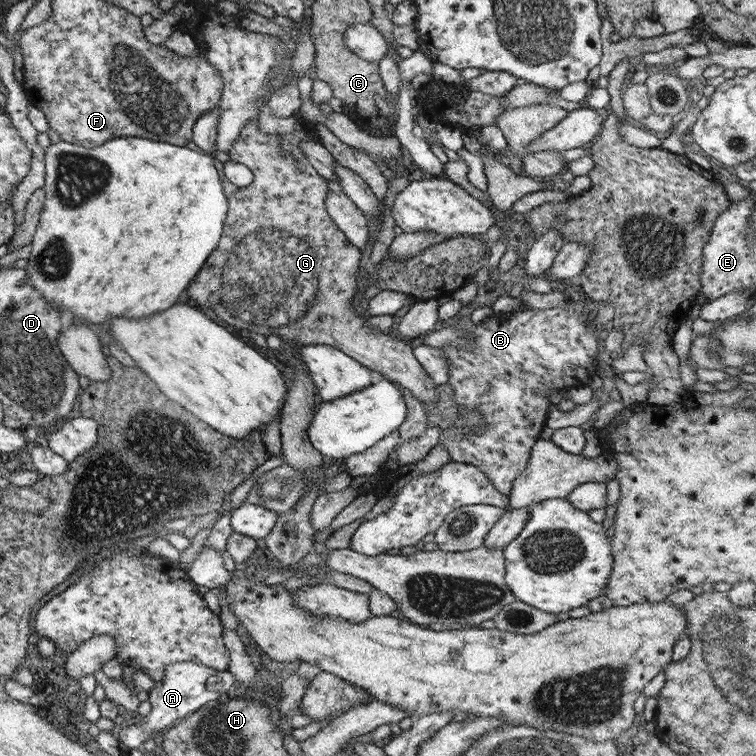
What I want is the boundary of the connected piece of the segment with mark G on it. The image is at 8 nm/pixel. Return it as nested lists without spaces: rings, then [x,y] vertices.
[[[258,118],[252,120],[249,124],[240,132],[237,142],[228,151],[231,160],[244,164],[253,172],[253,181],[245,187],[239,187],[232,184],[223,173],[223,165],[220,163],[216,164],[218,169],[220,180],[222,181],[222,186],[224,189],[224,194],[226,195],[228,206],[227,214],[224,220],[224,226],[221,234],[221,238],[218,242],[218,246],[212,251],[212,254],[206,259],[202,269],[196,274],[196,277],[188,285],[188,296],[189,300],[194,302],[198,307],[210,308],[214,310],[216,316],[220,320],[225,320],[230,324],[231,332],[233,332],[236,337],[242,341],[247,341],[250,336],[250,332],[257,332],[260,334],[277,334],[282,338],[282,342],[294,342],[298,346],[308,346],[308,345],[328,345],[345,352],[354,360],[362,363],[362,365],[368,367],[374,374],[380,374],[381,378],[384,380],[390,380],[390,382],[396,381],[400,383],[402,387],[410,390],[414,393],[420,402],[424,403],[434,403],[438,402],[437,387],[432,378],[424,372],[424,368],[420,366],[420,362],[416,360],[413,354],[414,342],[400,338],[395,333],[388,334],[388,332],[374,332],[368,324],[366,324],[366,319],[368,317],[365,315],[364,306],[362,302],[358,302],[357,306],[353,305],[353,300],[355,294],[359,294],[360,289],[358,288],[358,282],[361,282],[359,276],[359,264],[361,260],[360,249],[354,246],[347,240],[344,236],[344,232],[338,228],[338,225],[330,218],[328,210],[326,210],[326,193],[328,190],[328,184],[326,184],[326,179],[318,172],[304,156],[304,152],[300,150],[301,142],[317,142],[317,137],[315,136],[315,128],[312,123],[309,123],[309,129],[303,131],[292,132],[292,134],[274,134],[268,135],[261,133],[258,130]]]

